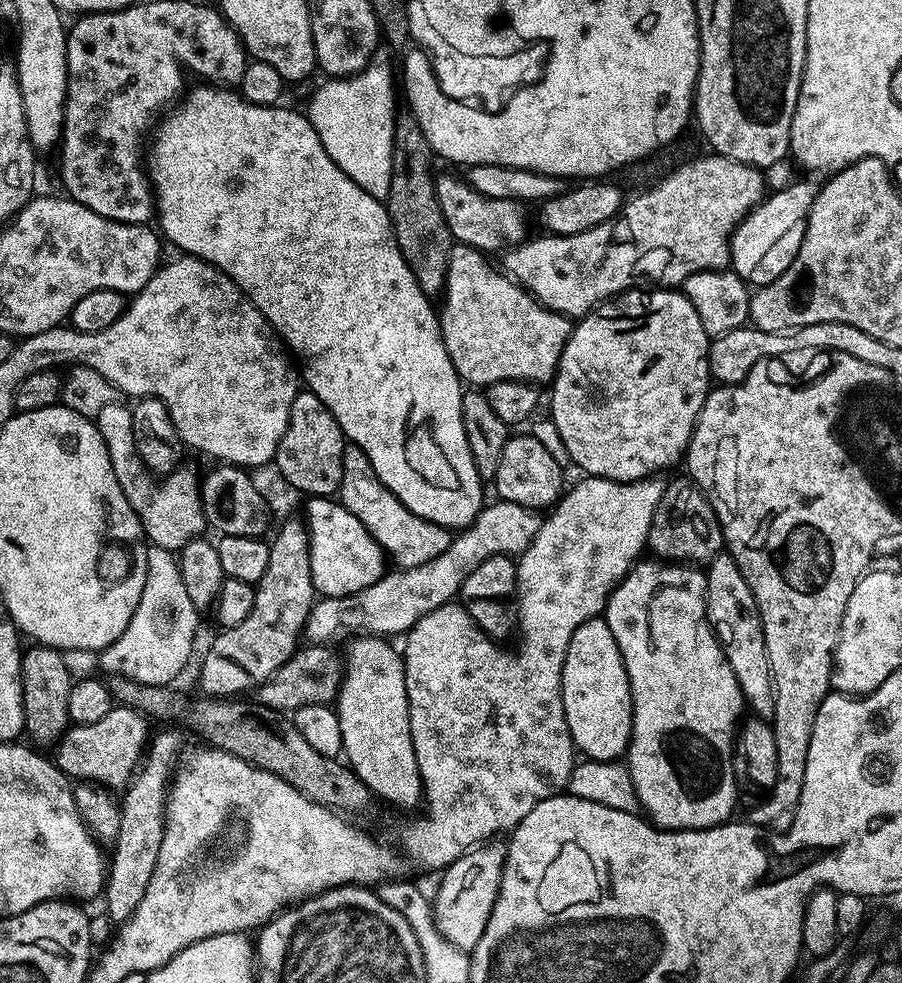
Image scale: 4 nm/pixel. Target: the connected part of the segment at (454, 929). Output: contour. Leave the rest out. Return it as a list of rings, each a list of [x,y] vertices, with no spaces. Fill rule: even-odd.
[[[485,842],[443,869],[441,876],[444,877],[436,888],[436,900],[431,901],[438,930],[466,953],[471,953],[472,948],[478,946],[478,938],[482,938],[482,930],[486,930],[490,910],[494,910],[494,902],[498,898],[506,848],[503,843],[496,843]]]

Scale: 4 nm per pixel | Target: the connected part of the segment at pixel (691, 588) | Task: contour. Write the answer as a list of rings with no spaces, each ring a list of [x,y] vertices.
[[[644,558],[632,565],[631,572],[608,595],[608,604],[602,613],[602,618],[610,626],[610,634],[614,634],[614,642],[618,642],[618,650],[622,654],[622,662],[626,666],[626,674],[632,691],[632,736],[628,739],[626,753],[628,773],[634,782],[634,790],[637,798],[640,799],[643,815],[656,827],[666,828],[670,832],[712,828],[715,824],[725,823],[731,817],[728,815],[736,808],[738,768],[737,765],[736,768],[732,765],[732,756],[734,760],[734,737],[737,735],[738,721],[741,719],[742,701],[740,687],[734,678],[734,670],[730,670],[730,662],[726,662],[720,643],[717,642],[716,635],[712,633],[712,627],[708,625],[707,587],[708,577],[699,567],[685,566],[680,562],[661,562],[656,558]]]

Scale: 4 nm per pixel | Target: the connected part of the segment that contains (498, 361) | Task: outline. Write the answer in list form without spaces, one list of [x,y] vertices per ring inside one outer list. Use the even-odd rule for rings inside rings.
[[[453,243],[442,293],[444,309],[441,307],[438,312],[440,333],[450,354],[450,362],[461,381],[468,386],[487,386],[507,380],[527,380],[529,384],[547,385],[556,375],[560,355],[574,327],[573,321],[554,310],[543,308],[521,284],[517,284],[497,265],[496,269],[488,260],[491,259],[478,248]]]

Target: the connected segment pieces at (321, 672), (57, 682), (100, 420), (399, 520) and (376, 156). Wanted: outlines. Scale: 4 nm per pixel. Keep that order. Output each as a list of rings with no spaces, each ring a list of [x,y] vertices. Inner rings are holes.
[[[328,646],[301,647],[267,682],[255,689],[255,699],[277,714],[294,714],[302,706],[331,705],[344,679],[341,657],[336,657],[332,651]]]
[[[32,646],[23,653],[20,662],[22,678],[22,706],[24,707],[24,726],[27,735],[32,735],[31,743],[55,745],[70,727],[68,711],[70,710],[70,690],[74,675],[64,661],[65,653],[55,648]]]
[[[117,402],[110,406],[102,406],[102,410],[94,418],[94,423],[102,434],[102,442],[106,442],[106,450],[110,454],[110,466],[114,466],[114,478],[118,478],[118,486],[122,486],[122,494],[126,494],[126,502],[134,506],[134,514],[138,514],[142,522],[148,543],[165,547],[175,554],[179,553],[180,549],[197,539],[203,533],[200,531],[205,531],[206,528],[204,506],[200,501],[201,477],[195,476],[190,469],[184,468],[185,466],[178,466],[169,476],[163,478],[153,476],[140,461],[140,455],[136,452],[136,444],[132,440],[132,410],[127,403],[124,405],[123,402]]]
[[[355,446],[345,447],[344,450],[344,469],[342,470],[342,482],[338,499],[341,504],[366,526],[366,530],[380,543],[384,549],[387,559],[392,560],[397,569],[414,568],[422,566],[424,562],[430,562],[432,558],[438,558],[450,546],[454,536],[451,531],[426,518],[418,518],[398,498],[381,480],[374,474],[366,454],[361,448]]]
[[[376,58],[355,76],[330,78],[324,83],[306,107],[308,119],[331,160],[368,194],[385,201],[393,176],[393,136],[398,115],[391,66]]]

